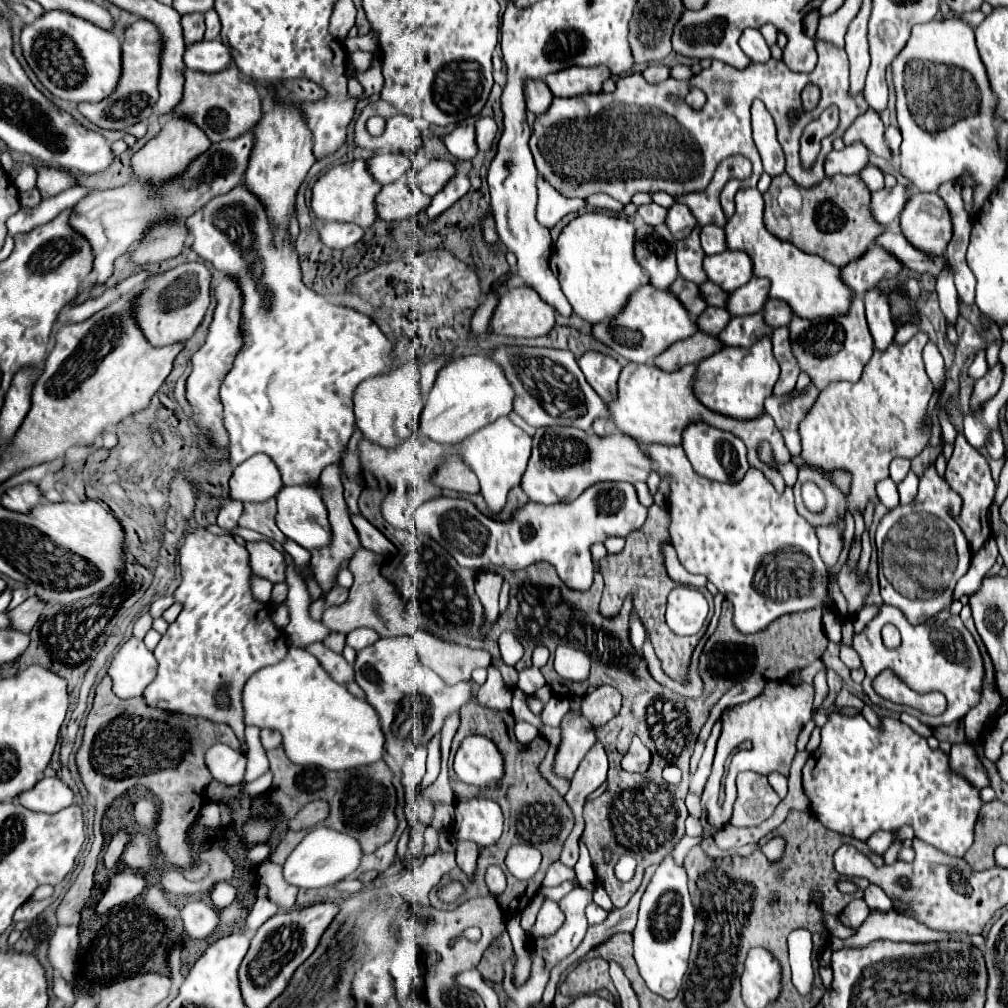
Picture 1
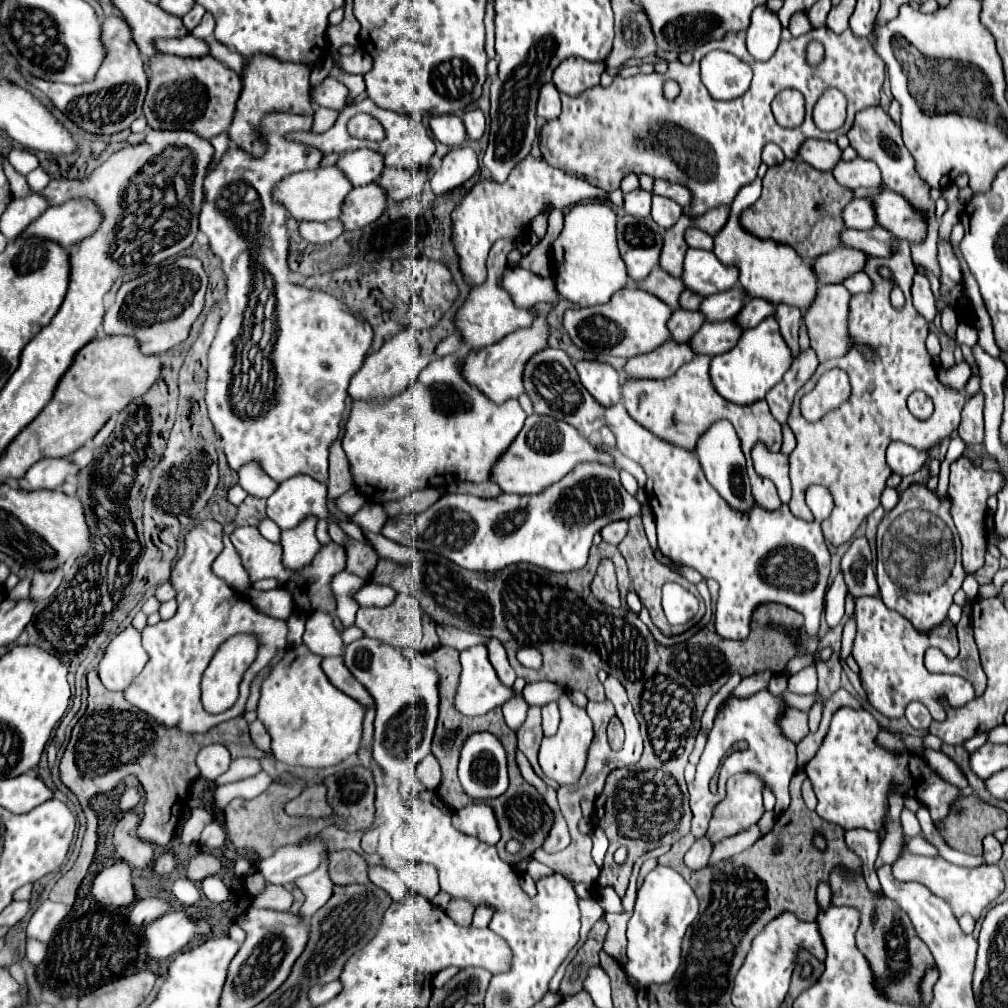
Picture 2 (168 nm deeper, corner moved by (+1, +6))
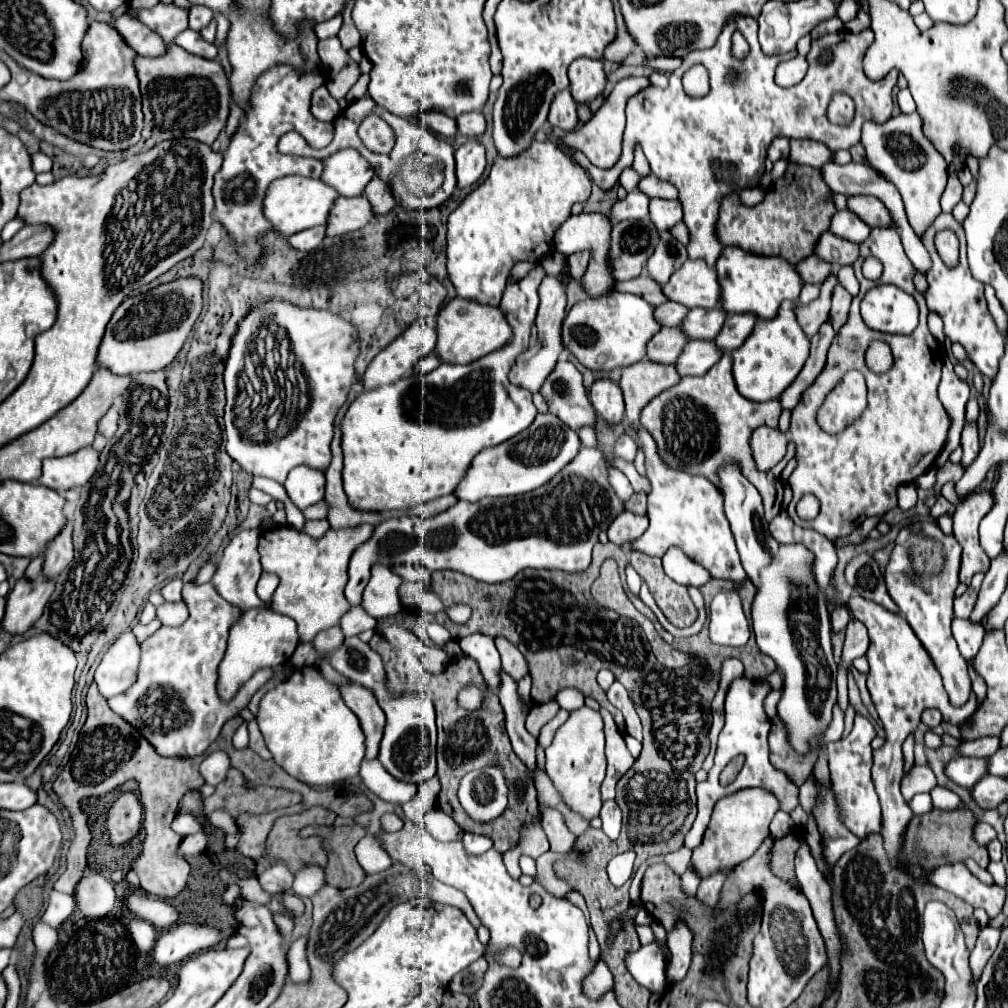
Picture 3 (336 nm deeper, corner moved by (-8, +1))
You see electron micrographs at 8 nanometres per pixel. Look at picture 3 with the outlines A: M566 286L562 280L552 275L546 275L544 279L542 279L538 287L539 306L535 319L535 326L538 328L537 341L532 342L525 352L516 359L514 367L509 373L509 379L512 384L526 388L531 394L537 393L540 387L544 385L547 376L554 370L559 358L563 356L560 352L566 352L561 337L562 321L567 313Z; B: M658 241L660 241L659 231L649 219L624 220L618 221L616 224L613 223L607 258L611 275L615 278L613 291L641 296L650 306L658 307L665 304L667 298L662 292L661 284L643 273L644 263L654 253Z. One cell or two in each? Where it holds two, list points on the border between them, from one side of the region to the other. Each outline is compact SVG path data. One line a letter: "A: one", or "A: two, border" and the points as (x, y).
A: one
B: two, border (643, 273), (630, 279), (615, 281)

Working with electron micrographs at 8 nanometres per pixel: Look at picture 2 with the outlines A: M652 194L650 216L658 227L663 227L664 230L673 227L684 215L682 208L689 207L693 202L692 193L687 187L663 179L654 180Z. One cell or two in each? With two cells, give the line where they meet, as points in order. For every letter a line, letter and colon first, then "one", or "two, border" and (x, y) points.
A: two, border (653, 195), (657, 194), (672, 198), (682, 207)

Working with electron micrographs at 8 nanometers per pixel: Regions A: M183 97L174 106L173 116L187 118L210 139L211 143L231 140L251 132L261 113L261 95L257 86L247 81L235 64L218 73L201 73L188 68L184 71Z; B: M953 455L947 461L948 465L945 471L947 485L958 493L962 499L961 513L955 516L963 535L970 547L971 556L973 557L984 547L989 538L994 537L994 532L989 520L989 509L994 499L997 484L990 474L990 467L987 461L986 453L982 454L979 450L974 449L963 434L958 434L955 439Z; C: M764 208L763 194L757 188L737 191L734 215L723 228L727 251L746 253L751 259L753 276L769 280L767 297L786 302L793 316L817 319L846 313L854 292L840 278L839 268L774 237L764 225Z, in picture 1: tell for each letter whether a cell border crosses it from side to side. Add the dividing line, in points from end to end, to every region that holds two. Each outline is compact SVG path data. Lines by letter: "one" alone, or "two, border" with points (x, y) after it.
A: one
B: one
C: one

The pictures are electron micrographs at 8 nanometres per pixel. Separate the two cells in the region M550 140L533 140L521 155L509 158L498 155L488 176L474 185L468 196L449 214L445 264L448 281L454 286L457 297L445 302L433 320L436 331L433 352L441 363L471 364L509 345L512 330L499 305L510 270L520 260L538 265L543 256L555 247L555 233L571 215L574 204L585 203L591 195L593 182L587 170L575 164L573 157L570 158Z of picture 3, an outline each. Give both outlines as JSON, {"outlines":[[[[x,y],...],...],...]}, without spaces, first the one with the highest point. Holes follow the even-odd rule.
{"outlines":[[[[533,140],[530,143],[530,147],[525,152],[521,152],[521,155],[503,158],[498,155],[494,164],[490,168],[490,172],[486,178],[480,183],[478,182],[471,189],[471,192],[462,200],[461,204],[453,212],[449,214],[447,220],[447,246],[446,246],[446,269],[448,281],[452,283],[456,290],[457,297],[463,300],[475,301],[485,306],[499,307],[502,293],[504,293],[508,276],[510,276],[510,270],[520,260],[531,263],[532,265],[538,265],[542,260],[543,256],[555,247],[555,233],[557,232],[560,225],[565,222],[567,217],[571,215],[571,208],[576,203],[585,203],[591,195],[593,182],[591,177],[587,175],[587,170],[575,164],[573,157],[570,158],[567,152],[562,151],[558,146],[550,141],[539,142]]],[[[455,297],[445,302],[433,320],[436,331],[435,348],[441,363],[466,365],[474,363],[509,345],[512,330],[501,307],[485,306],[475,301]]]]}

